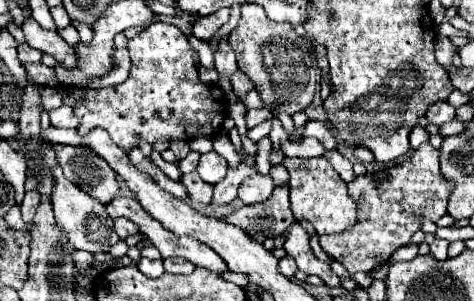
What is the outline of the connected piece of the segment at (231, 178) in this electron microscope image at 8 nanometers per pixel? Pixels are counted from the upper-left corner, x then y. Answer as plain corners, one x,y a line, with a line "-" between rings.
241,162
239,164
239,168
229,168
227,170
227,176
223,178
223,182
219,182
219,184
215,184
215,194
213,194
213,206
223,206
223,204
229,204
231,200
235,200
237,198
237,186
241,186
241,182
247,178
247,176
251,176
251,174
255,174
257,170
255,170
255,166
249,166
249,164
245,164
245,162

